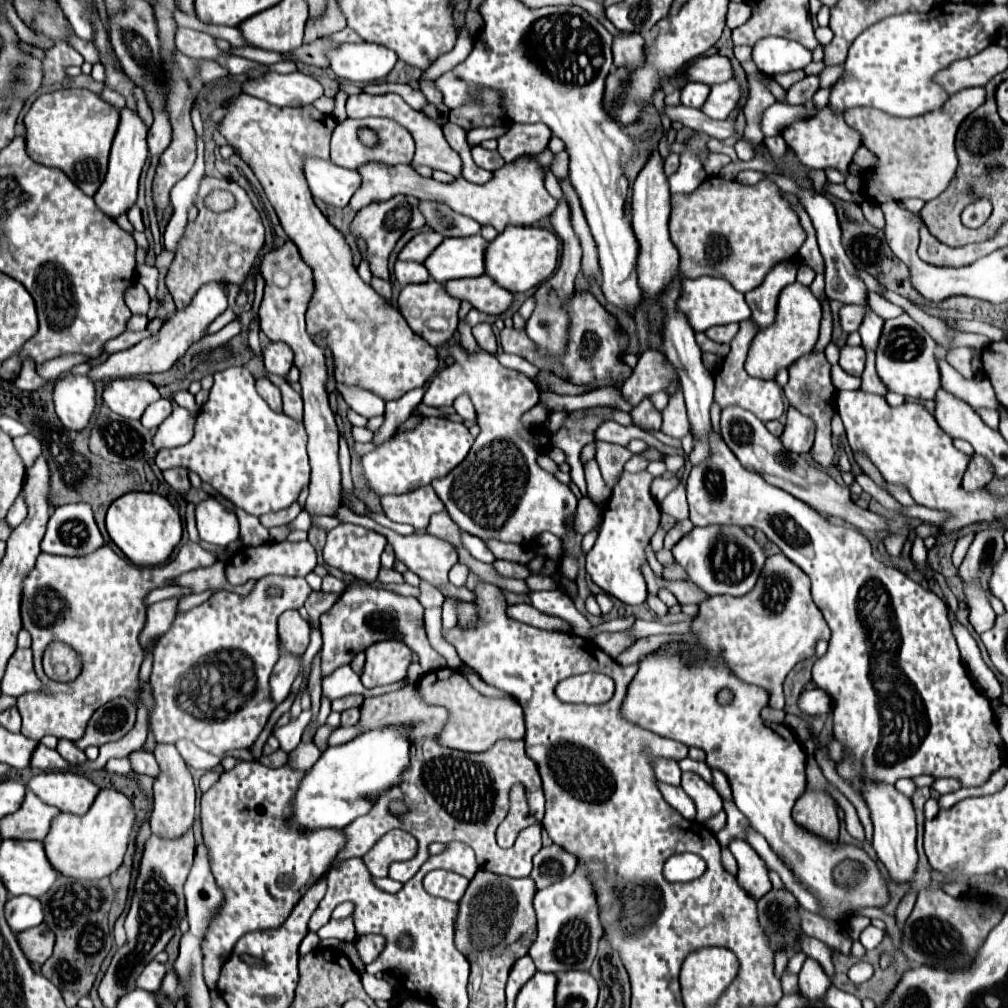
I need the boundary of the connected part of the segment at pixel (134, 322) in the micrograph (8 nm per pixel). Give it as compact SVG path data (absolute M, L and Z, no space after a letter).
M131 315L131 319L127 321L125 331L143 331L147 327L147 323L149 323L147 315Z

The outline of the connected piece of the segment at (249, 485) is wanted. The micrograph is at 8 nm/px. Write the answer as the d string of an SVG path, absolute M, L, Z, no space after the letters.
M229 367L225 371L217 371L213 379L215 383L209 391L209 399L199 409L193 439L187 445L159 451L155 457L157 467L161 471L165 471L167 467L185 467L195 471L201 477L201 481L209 483L233 505L245 509L255 517L289 507L297 501L301 489L309 485L311 477L307 459L307 433L303 423L287 417L285 413L271 411L269 405L257 395L255 379L245 367Z

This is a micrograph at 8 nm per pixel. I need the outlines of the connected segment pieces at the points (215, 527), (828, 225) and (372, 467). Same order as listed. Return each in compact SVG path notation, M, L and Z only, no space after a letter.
M215 497L201 501L195 507L195 517L197 517L197 531L203 541L227 547L229 543L239 539L237 515L223 503L219 503Z
M797 183L801 187L801 199L805 203L805 209L813 221L813 227L817 231L817 241L819 241L819 249L821 255L825 259L825 295L827 299L835 299L841 301L843 305L863 305L867 307L867 287L861 281L855 265L847 259L847 253L841 245L841 229L839 229L839 221L835 215L835 207L829 199L821 197L821 195L813 195L811 191L807 191L801 183Z
M423 417L411 431L397 431L391 439L361 457L363 481L367 489L379 497L415 491L453 471L467 457L473 441L473 435L463 423L441 417Z

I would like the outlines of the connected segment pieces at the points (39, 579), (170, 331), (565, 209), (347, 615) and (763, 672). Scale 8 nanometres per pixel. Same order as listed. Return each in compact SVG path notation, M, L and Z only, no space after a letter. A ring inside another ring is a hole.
M187 541L177 557L167 561L167 565L157 567L137 567L127 559L121 559L107 545L83 557L41 553L35 569L23 581L21 617L23 627L33 637L31 649L35 653L35 673L43 681L45 691L31 691L17 697L17 709L23 717L21 733L35 741L45 735L77 741L93 711L107 701L127 697L137 703L139 667L143 663L139 633L145 625L147 613L143 605L145 595L157 587L171 585L171 579L185 571L211 567L215 561L213 553L201 549L193 541ZM51 639L69 643L81 653L83 671L75 681L55 683L43 673L41 655Z
M207 283L207 285L203 285L183 311L177 309L163 323L163 327L159 329L157 335L153 335L149 339L143 339L137 345L133 345L133 347L129 347L125 351L119 351L115 355L111 355L107 361L95 365L89 371L89 379L91 381L97 381L97 379L99 381L111 381L111 379L119 379L119 377L123 379L123 377L137 377L137 375L145 375L145 373L163 373L163 371L171 369L173 363L181 355L185 355L185 351L205 335L205 329L211 325L211 321L217 315L221 315L225 309L227 309L225 287L221 283Z
M561 197L557 201L557 207L553 209L553 213L549 215L551 219L551 227L553 227L553 233L561 239L563 243L563 249L561 249L561 263L559 263L559 269L557 273L543 281L537 291L535 291L535 297L537 297L537 307L531 315L531 319L527 321L527 335L535 341L535 345L539 347L539 351L543 355L557 355L557 353L563 353L565 349L565 343L567 343L567 335L569 335L569 317L563 309L563 303L567 301L567 297L573 295L575 291L575 275L579 273L581 269L581 243L579 243L579 237L575 235L573 227L571 227L571 209L569 209L569 203L565 197Z
M369 583L349 587L337 603L319 617L321 633L323 633L323 647L321 647L321 671L323 677L331 675L341 665L349 665L353 657L365 651L369 645L377 641L387 641L391 637L403 641L411 651L419 655L419 663L423 671L435 671L445 667L445 659L429 645L427 633L423 625L423 607L415 597L403 597L393 591L375 589Z
M783 553L767 557L761 577L757 579L755 587L743 595L743 597L709 597L701 605L701 615L695 617L691 633L699 637L699 647L703 649L703 655L717 657L721 655L725 663L731 667L731 671L753 685L759 685L769 691L769 707L784 709L785 695L783 692L783 679L785 675L803 659L809 659L815 653L817 641L825 639L829 641L831 629L827 621L823 619L819 607L811 599L811 583L807 575L789 561Z

